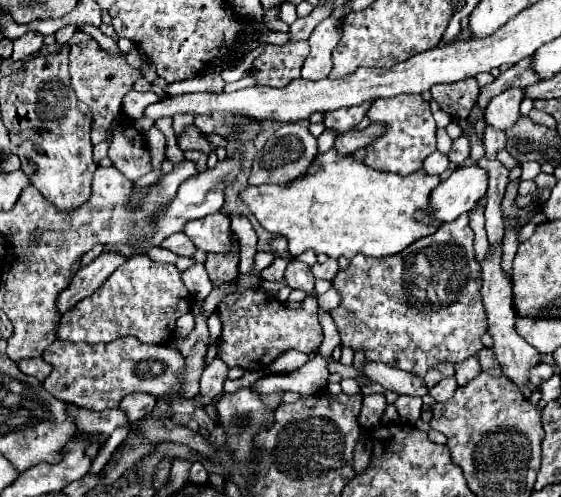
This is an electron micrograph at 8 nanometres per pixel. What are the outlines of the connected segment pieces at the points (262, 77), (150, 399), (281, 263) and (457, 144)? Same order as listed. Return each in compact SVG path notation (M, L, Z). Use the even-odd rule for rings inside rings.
M294 42L288 46L262 44L264 52L254 60L256 80L262 86L284 88L300 78L304 60L308 58L308 42Z
M128 394L128 398L124 398L120 408L128 410L128 418L132 418L132 424L134 424L142 420L148 412L152 412L156 402L158 398L154 394Z
M276 257L273 263L261 272L261 278L267 281L282 280L288 263L287 259Z
M462 134L462 138L460 138L460 140L454 140L454 144L452 144L450 152L448 152L448 158L450 158L450 162L454 162L456 166L462 166L462 164L464 164L464 160L468 158L468 154L470 154L468 136L466 136L466 134Z

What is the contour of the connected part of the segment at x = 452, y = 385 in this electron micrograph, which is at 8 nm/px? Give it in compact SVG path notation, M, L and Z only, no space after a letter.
M444 378L440 380L434 388L430 388L430 396L436 400L436 402L446 402L448 398L452 398L454 390L458 388L456 380L454 378Z

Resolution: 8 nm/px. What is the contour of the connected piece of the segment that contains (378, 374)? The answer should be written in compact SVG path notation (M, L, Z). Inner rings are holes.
M364 362L362 370L368 380L382 384L390 392L408 394L408 396L426 396L428 394L424 380L416 374L398 370L394 366L382 364L382 362Z

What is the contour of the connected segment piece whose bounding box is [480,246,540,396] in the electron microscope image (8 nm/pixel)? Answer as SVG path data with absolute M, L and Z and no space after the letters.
M494 246L490 248L490 252L486 254L484 262L480 262L482 266L482 302L484 302L484 310L486 310L486 318L488 318L488 334L492 336L494 344L494 356L500 364L500 368L504 370L504 374L516 382L516 386L522 390L524 396L530 396L530 388L528 384L528 372L540 362L540 354L516 332L516 314L512 308L512 282L508 278L508 274L502 270L500 266L502 262L502 246Z

